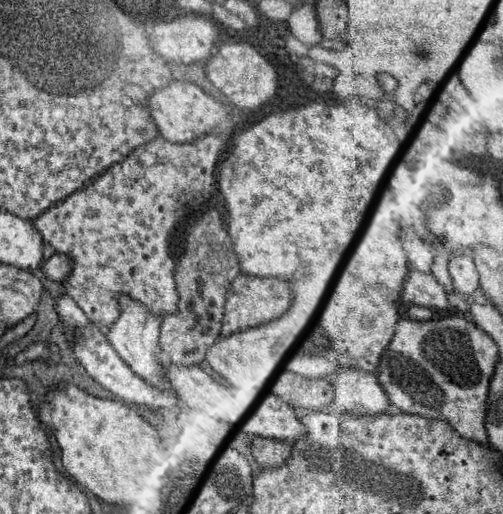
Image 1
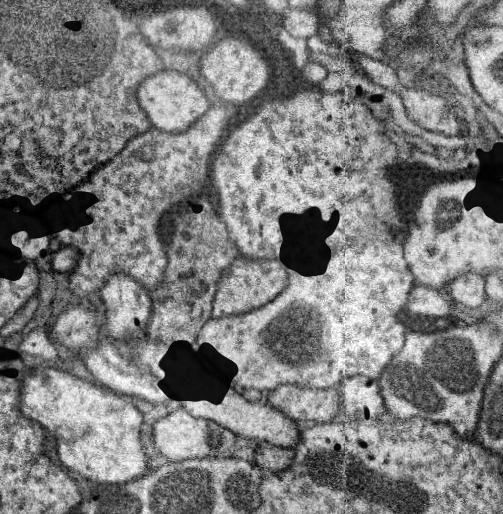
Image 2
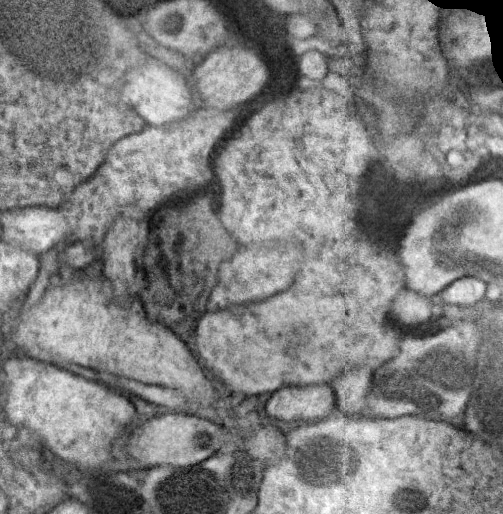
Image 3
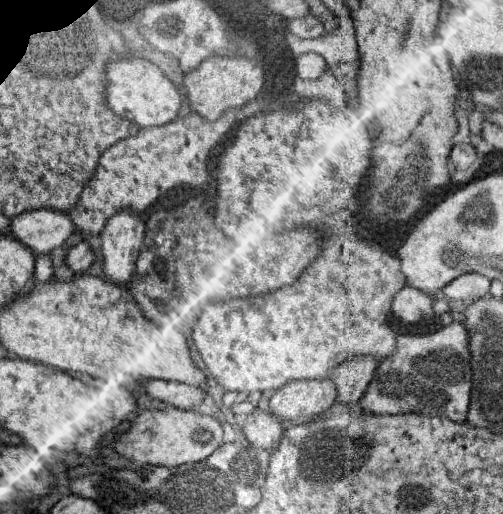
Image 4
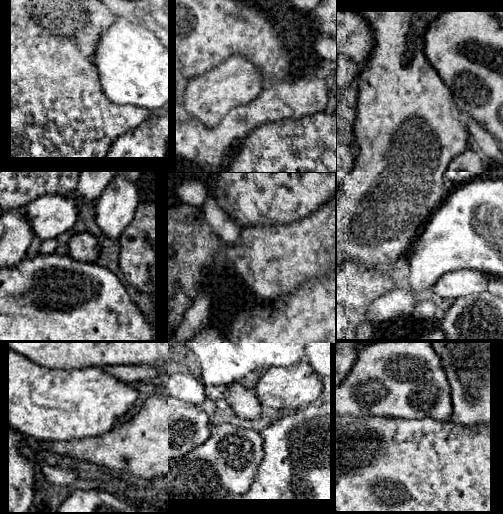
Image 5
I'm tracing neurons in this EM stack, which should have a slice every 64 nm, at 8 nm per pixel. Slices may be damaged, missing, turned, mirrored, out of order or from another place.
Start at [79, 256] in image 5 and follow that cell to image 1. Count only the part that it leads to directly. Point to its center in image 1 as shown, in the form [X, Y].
[59, 266]

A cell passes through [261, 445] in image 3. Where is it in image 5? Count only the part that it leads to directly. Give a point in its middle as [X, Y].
[244, 402]

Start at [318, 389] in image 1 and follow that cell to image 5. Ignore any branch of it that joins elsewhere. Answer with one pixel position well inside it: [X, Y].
[282, 388]

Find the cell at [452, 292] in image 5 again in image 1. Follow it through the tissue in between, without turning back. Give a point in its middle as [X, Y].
[461, 268]

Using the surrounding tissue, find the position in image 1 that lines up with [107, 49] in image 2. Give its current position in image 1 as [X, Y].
[108, 56]

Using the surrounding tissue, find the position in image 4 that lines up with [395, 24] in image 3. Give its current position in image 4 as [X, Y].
[391, 28]

